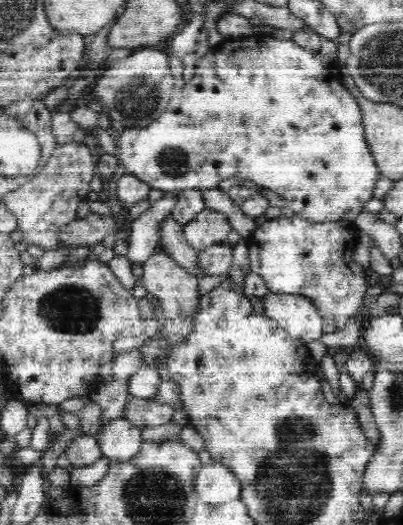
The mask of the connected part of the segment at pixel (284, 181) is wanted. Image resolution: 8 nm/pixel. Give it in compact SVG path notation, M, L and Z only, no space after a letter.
M257 34L242 37L242 40L228 40L230 46L220 45L214 52L206 52L194 65L187 68L180 57L172 55L170 57L171 76L173 77L174 92L170 104L166 107L166 112L161 114L156 120L145 126L130 128L124 126L116 144L116 157L127 169L145 180L153 189L163 191L185 191L188 189L210 189L218 187L218 183L226 178L237 176L242 180L250 180L260 188L266 188L286 200L286 205L293 212L306 220L312 222L342 222L353 224L358 215L364 210L364 206L374 198L374 190L378 180L384 177L381 175L379 166L376 164L374 155L370 150L365 128L363 127L363 114L357 98L342 85L342 83L330 74L326 64L322 62L322 56L316 51L308 50L293 40L282 40L281 36L272 34Z

